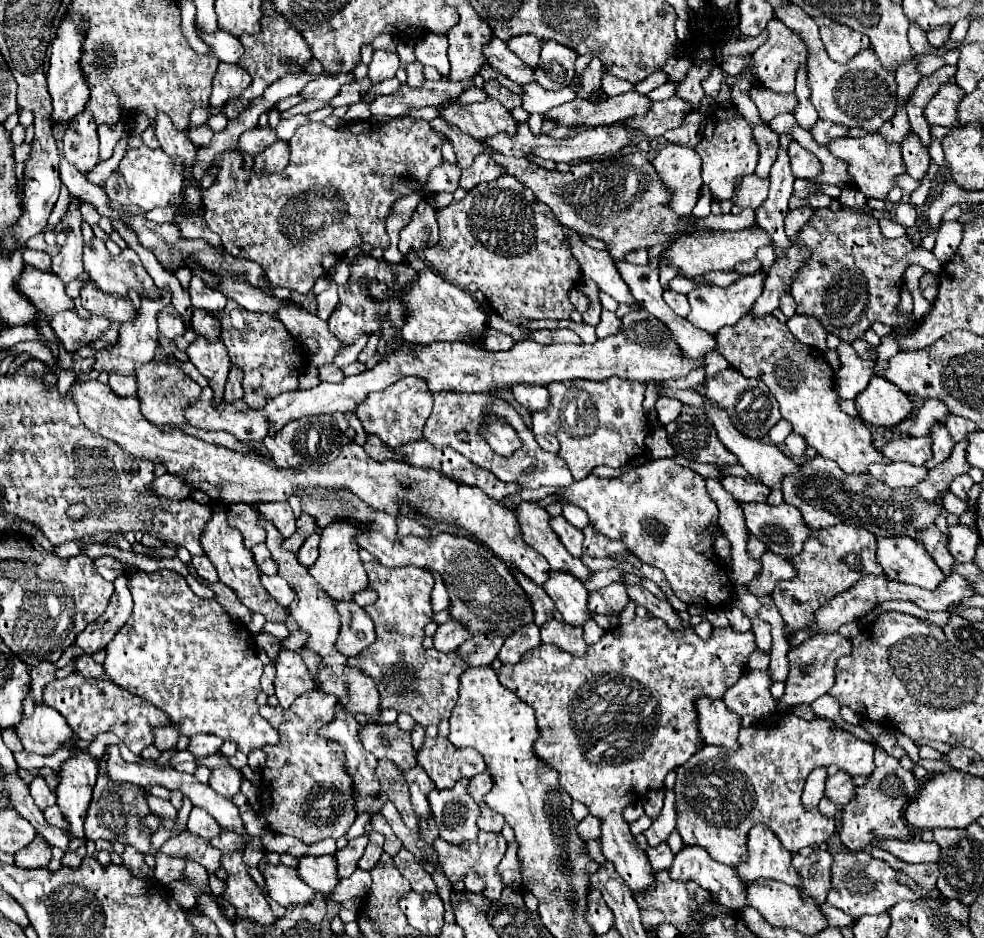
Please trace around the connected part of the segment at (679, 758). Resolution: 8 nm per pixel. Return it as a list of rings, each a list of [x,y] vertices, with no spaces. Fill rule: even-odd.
[[[636,616],[634,622],[626,624],[626,626],[620,626],[616,630],[608,630],[596,644],[592,644],[588,650],[586,650],[586,656],[578,658],[578,656],[570,656],[568,652],[560,650],[560,648],[554,648],[554,646],[548,646],[548,644],[540,644],[538,650],[530,650],[518,664],[510,666],[502,666],[500,668],[500,684],[510,688],[514,694],[518,694],[520,700],[524,700],[526,704],[530,704],[536,712],[536,722],[538,722],[538,728],[540,728],[540,738],[538,738],[538,748],[536,748],[536,754],[548,764],[552,766],[558,774],[560,774],[560,784],[566,788],[566,792],[582,802],[592,816],[596,818],[602,818],[602,852],[604,852],[604,858],[610,860],[616,868],[616,872],[624,878],[624,882],[628,884],[630,892],[636,896],[644,890],[650,888],[650,884],[654,882],[654,876],[652,876],[652,868],[650,868],[650,862],[648,862],[648,856],[644,850],[640,850],[640,846],[636,844],[630,828],[628,828],[628,822],[622,818],[622,810],[638,800],[640,796],[644,796],[646,792],[650,790],[658,790],[658,788],[664,788],[664,778],[670,770],[678,768],[680,764],[684,764],[690,756],[694,756],[694,752],[698,752],[698,748],[704,746],[704,740],[702,736],[698,736],[698,726],[696,726],[696,700],[698,698],[710,698],[710,700],[720,700],[724,696],[724,692],[738,682],[738,678],[742,676],[744,668],[746,668],[746,662],[748,662],[748,656],[756,650],[756,644],[754,644],[754,634],[752,632],[734,632],[732,628],[714,628],[710,638],[708,640],[702,640],[690,626],[688,628],[678,628],[678,632],[674,632],[664,620],[658,620],[658,618],[640,618]]]

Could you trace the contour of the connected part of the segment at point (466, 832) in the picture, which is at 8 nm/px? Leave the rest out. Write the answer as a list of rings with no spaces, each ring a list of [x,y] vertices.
[[[462,778],[454,788],[432,790],[428,794],[434,820],[438,824],[440,838],[450,844],[460,844],[464,840],[476,840],[478,836],[478,804],[466,794],[468,780]]]

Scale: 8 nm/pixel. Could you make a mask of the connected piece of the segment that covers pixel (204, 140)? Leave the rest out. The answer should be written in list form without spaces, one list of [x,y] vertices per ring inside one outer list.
[[[200,124],[200,126],[188,126],[186,128],[186,134],[190,136],[190,140],[196,144],[196,148],[202,148],[210,142],[212,138],[212,128],[206,126],[206,124]]]

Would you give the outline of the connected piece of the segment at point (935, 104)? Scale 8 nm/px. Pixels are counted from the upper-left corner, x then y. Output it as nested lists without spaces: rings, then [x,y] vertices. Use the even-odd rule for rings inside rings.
[[[942,84],[940,92],[936,92],[924,108],[924,118],[928,124],[938,126],[954,126],[956,124],[956,108],[964,92],[956,84]]]

